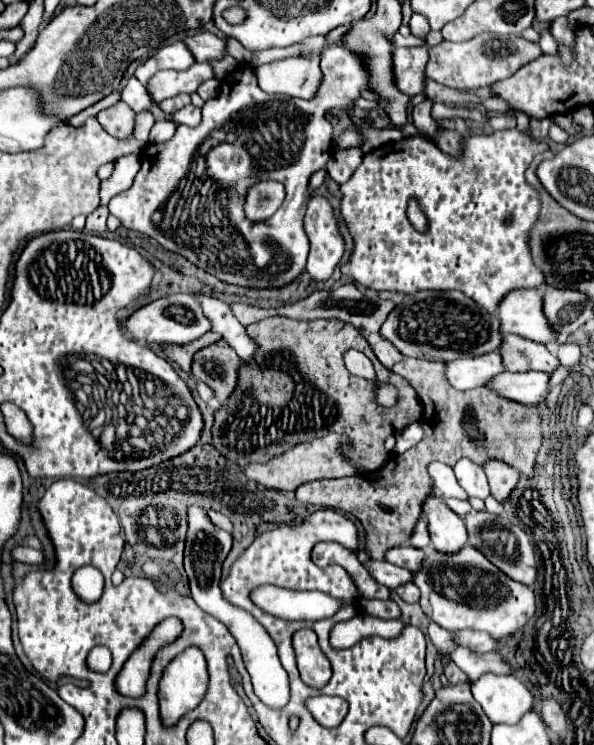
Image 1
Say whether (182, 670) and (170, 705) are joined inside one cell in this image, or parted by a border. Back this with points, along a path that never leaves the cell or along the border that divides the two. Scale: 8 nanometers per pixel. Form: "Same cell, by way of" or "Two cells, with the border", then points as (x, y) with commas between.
Same cell, by way of (177, 688)

